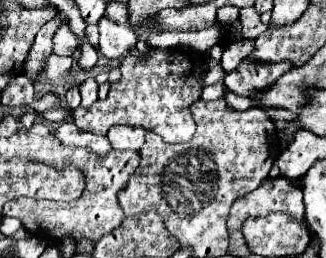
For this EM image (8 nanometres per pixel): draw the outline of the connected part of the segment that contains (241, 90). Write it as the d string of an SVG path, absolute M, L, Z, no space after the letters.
M242 59L234 71L230 71L224 79L224 85L234 91L236 95L248 97L250 91L258 91L262 87L270 87L278 75L286 73L292 69L290 61L280 61L280 63L264 63L264 61L254 61L254 59Z

